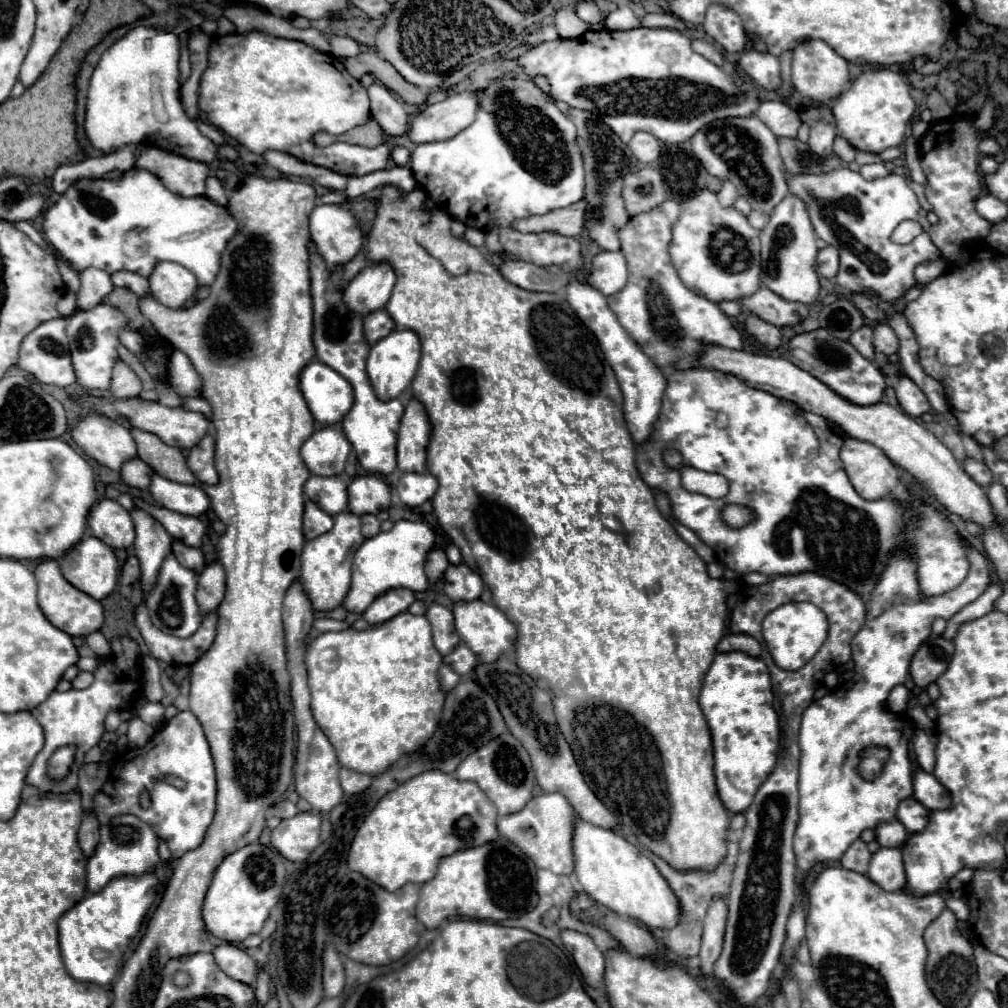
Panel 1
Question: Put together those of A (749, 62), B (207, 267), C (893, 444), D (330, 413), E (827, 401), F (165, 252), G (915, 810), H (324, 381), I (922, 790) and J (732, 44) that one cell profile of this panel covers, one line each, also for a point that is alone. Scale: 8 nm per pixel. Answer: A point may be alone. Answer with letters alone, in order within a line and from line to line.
A
B F
C E
D H
G
I
J

